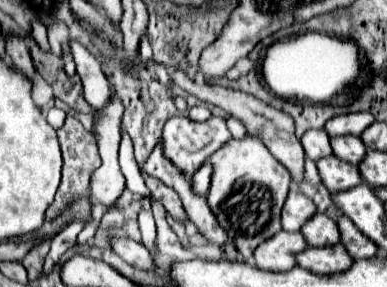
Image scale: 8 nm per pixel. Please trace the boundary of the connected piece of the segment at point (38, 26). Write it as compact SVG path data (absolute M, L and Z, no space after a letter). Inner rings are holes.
M32 21L32 35L36 39L36 43L42 47L42 49L50 49L48 47L48 39L46 39L46 27L40 23L40 21Z

